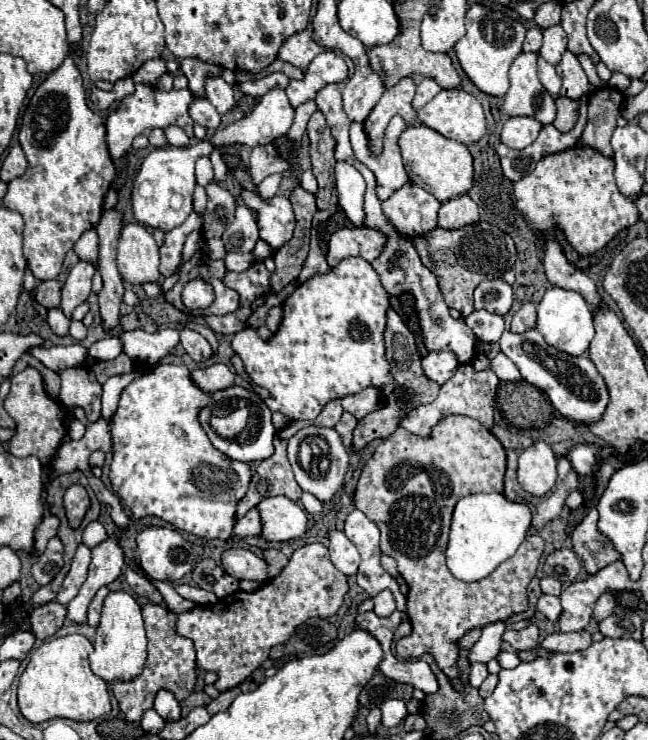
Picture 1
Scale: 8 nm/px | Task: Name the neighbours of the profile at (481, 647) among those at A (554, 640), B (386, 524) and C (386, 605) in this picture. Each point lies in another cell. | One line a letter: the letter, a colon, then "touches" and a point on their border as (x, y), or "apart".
A: apart
B: touches (492, 622)
C: apart

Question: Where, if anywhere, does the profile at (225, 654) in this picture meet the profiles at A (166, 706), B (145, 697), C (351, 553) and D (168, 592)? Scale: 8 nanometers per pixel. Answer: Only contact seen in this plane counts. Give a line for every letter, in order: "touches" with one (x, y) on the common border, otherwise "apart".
A: apart
B: touches (187, 638)
C: touches (333, 564)
D: touches (186, 610)

